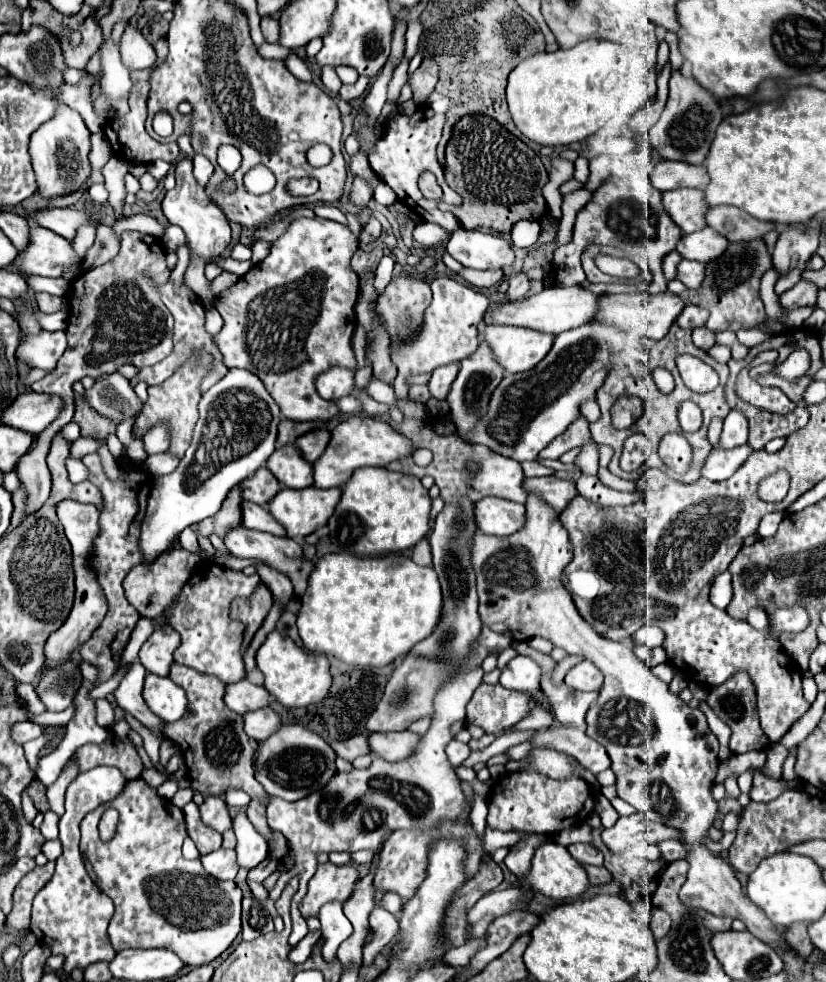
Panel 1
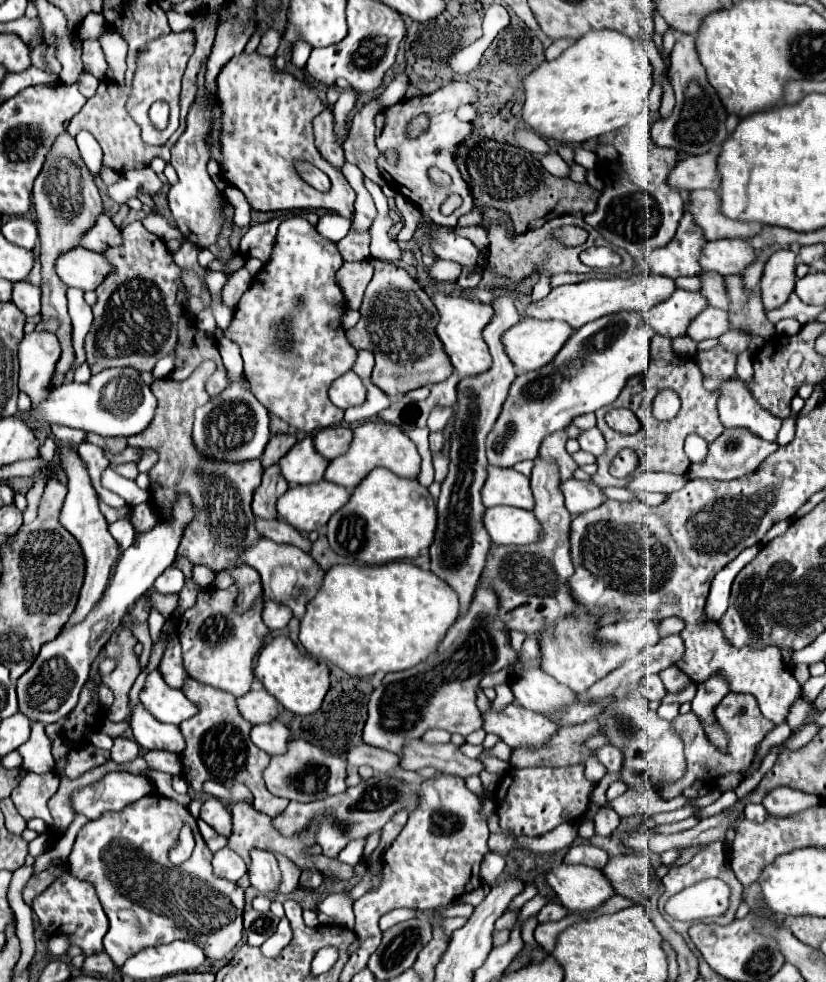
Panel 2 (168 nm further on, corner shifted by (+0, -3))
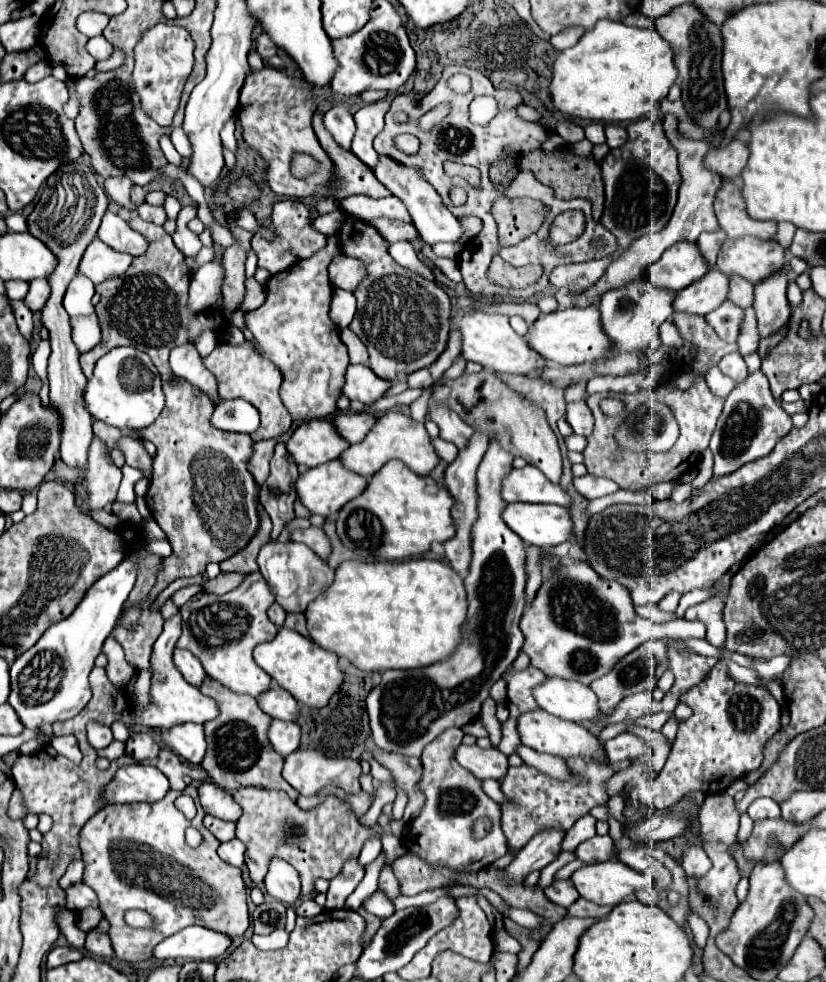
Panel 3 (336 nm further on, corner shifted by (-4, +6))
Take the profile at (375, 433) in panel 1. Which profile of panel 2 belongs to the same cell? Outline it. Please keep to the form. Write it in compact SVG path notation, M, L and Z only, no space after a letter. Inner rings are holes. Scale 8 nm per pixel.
M368 421L354 429L354 439L348 447L348 453L332 459L324 473L324 479L346 489L354 489L372 469L384 467L400 477L416 477L420 473L420 455L414 441L396 425L382 423L382 421Z

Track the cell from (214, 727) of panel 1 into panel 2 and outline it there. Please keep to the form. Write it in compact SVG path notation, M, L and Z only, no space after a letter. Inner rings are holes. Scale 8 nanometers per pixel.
M186 677L182 693L194 705L198 705L198 713L180 725L180 731L186 739L186 749L180 753L182 775L190 783L190 787L196 793L202 793L204 781L210 781L210 779L224 783L224 785L244 783L254 793L256 811L266 813L270 817L276 817L278 813L282 813L288 805L288 799L278 799L266 789L266 785L262 781L262 769L268 765L270 755L266 751L258 749L250 741L248 733L250 733L252 725L246 719L242 719L240 711L236 707L236 697L222 689L198 683L192 677Z

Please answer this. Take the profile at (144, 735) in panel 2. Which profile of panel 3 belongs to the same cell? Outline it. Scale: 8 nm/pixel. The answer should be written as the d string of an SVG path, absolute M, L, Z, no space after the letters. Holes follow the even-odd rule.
M182 724L174 726L170 732L160 732L164 742L174 750L178 756L186 758L190 764L200 764L206 754L206 738L204 738L204 726L200 724Z

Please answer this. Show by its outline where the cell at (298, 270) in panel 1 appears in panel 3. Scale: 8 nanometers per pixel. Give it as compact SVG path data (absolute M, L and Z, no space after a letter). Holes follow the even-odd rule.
M328 236L324 250L272 276L266 302L246 314L248 330L254 334L262 356L272 360L284 376L282 402L294 420L332 416L336 412L336 400L342 394L348 350L340 340L338 326L328 316L332 300L328 264L336 254L340 254L338 238Z

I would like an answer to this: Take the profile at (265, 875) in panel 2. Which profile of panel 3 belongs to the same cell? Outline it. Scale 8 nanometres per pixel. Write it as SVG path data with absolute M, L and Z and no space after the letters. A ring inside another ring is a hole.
M272 858L270 870L268 870L266 880L264 880L264 886L266 886L266 892L272 898L276 898L276 900L280 900L288 906L298 902L298 898L300 898L298 872L286 860Z

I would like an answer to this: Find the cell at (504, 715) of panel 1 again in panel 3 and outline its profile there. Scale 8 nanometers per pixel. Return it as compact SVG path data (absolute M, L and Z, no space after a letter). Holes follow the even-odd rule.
M534 710L534 712L526 712L520 716L518 720L518 732L522 738L522 744L536 750L536 752L544 752L544 754L554 754L560 758L592 758L594 762L602 762L604 760L604 748L600 746L598 738L594 734L590 734L584 726L574 724L574 722L566 722L560 720L552 714L546 714L546 710Z

